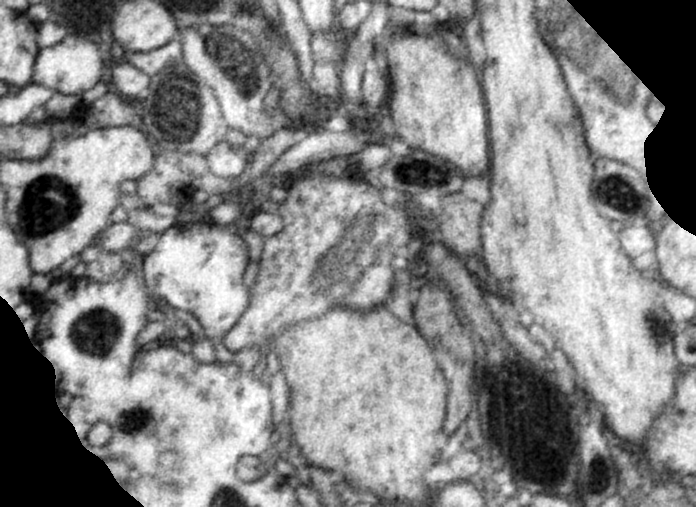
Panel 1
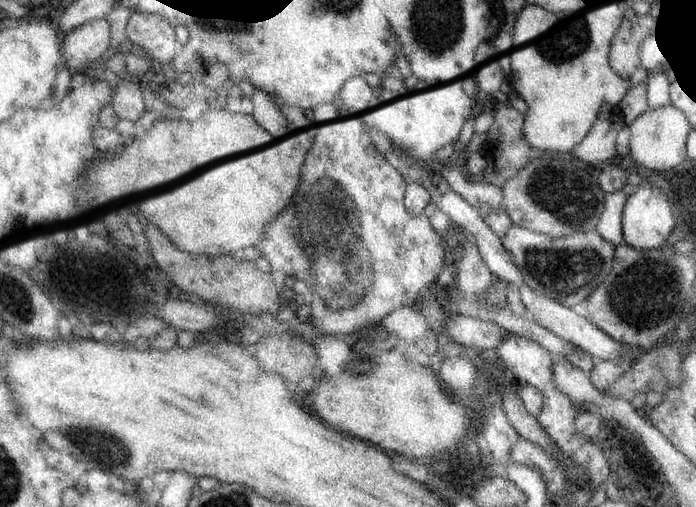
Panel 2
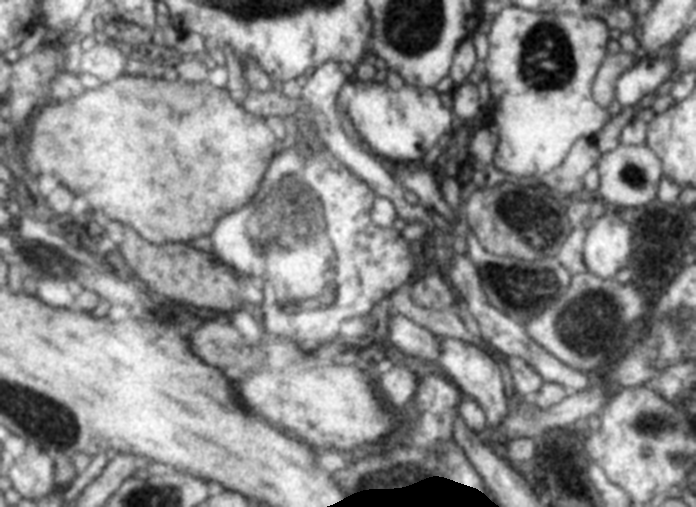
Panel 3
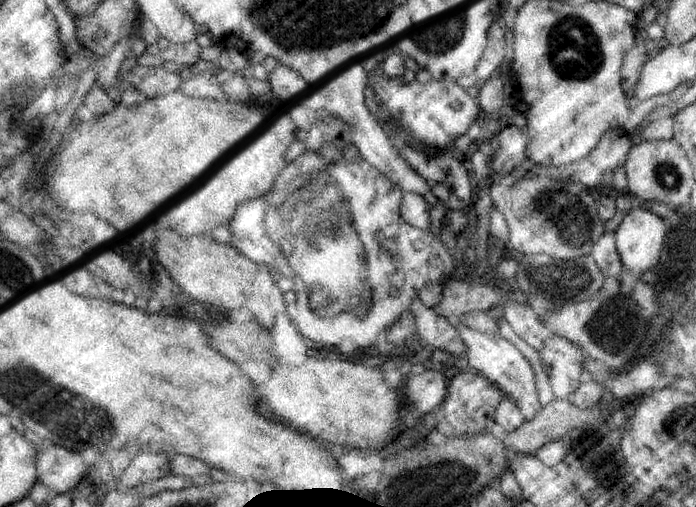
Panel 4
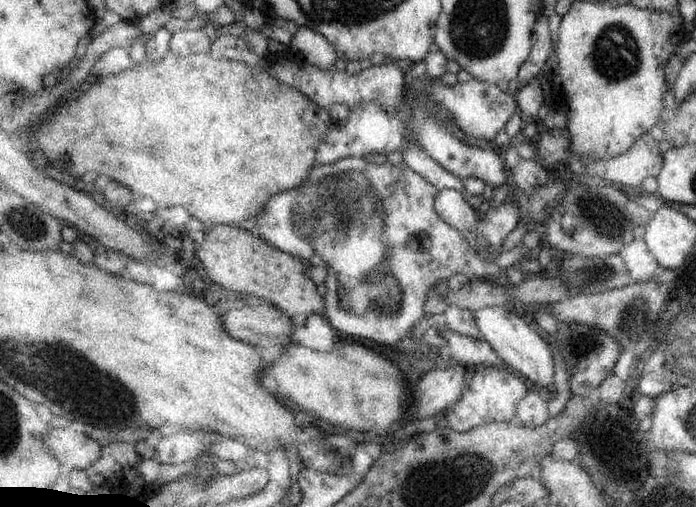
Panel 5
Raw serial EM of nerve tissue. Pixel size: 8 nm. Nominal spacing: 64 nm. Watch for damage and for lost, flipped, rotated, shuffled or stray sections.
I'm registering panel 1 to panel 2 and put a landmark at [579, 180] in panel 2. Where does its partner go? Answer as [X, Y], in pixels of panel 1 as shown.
[155, 105]

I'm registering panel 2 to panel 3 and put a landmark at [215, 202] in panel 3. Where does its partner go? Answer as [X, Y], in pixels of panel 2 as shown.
[245, 208]

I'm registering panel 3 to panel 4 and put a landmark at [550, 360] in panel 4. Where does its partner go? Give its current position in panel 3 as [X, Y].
[512, 360]

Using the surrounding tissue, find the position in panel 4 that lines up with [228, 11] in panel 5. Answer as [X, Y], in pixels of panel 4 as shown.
[199, 45]

